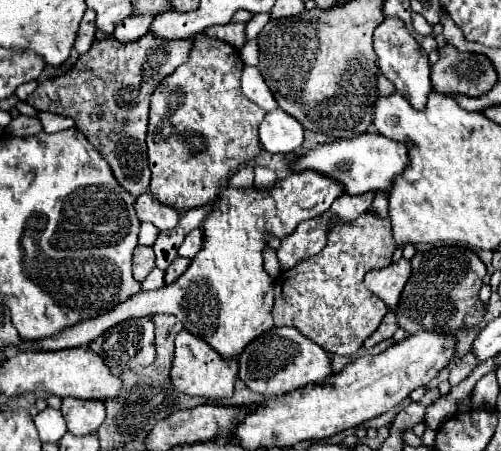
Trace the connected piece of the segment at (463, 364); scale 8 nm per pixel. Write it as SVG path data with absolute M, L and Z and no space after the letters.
M466 354L466 356L462 356L462 358L450 368L450 378L448 378L450 386L460 384L460 382L462 382L474 368L476 368L476 358L474 358L474 354Z

